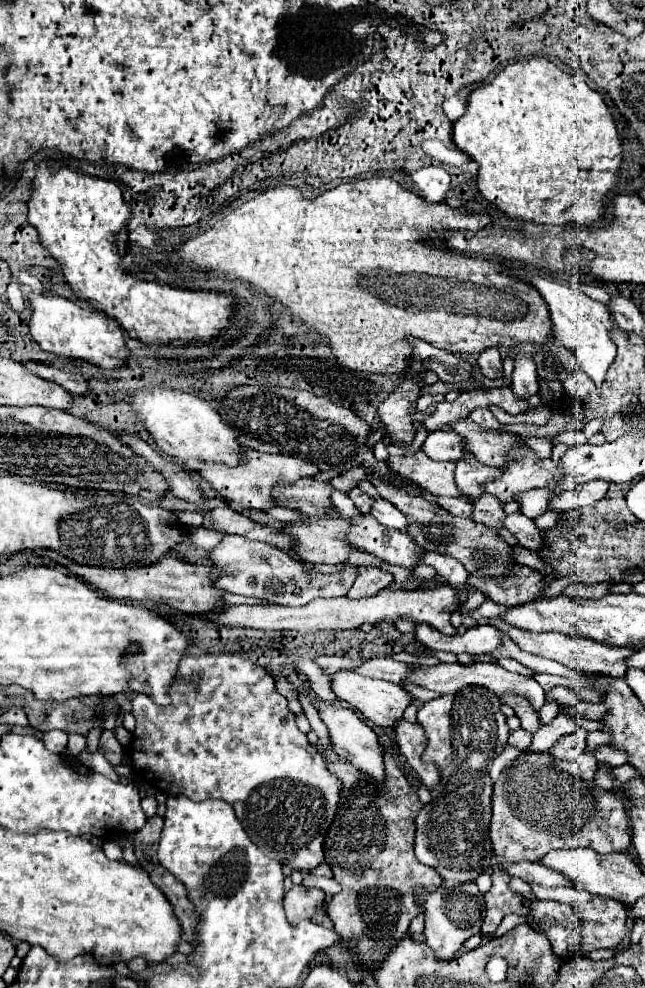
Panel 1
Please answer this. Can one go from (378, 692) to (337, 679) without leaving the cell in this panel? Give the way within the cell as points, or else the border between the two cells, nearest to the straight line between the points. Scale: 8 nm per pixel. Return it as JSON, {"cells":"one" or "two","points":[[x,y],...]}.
{"cells":"one","points":[[358,693]]}

